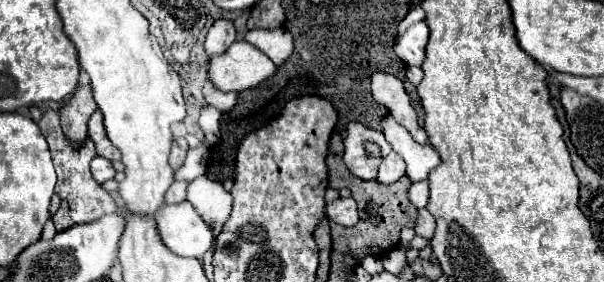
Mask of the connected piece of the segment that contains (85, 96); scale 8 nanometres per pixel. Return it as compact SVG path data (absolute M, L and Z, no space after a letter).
M90 85L78 87L74 95L62 105L60 117L62 117L62 129L66 131L68 139L86 139L88 135L88 119L96 111L96 101L92 99Z

